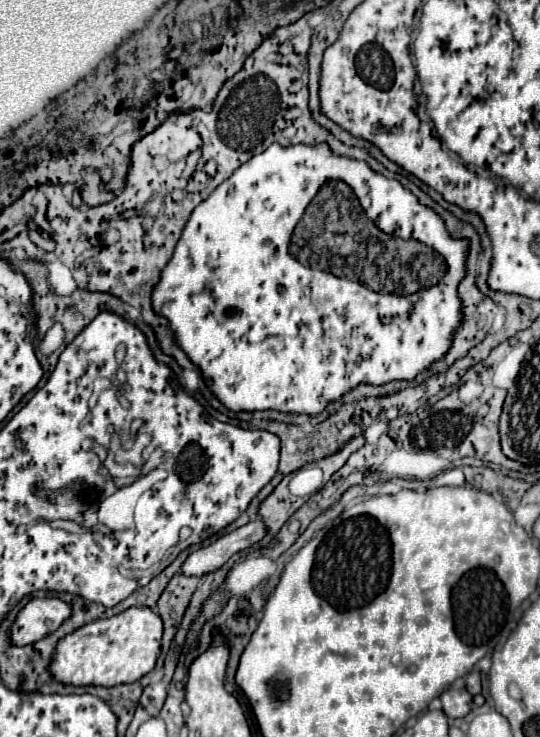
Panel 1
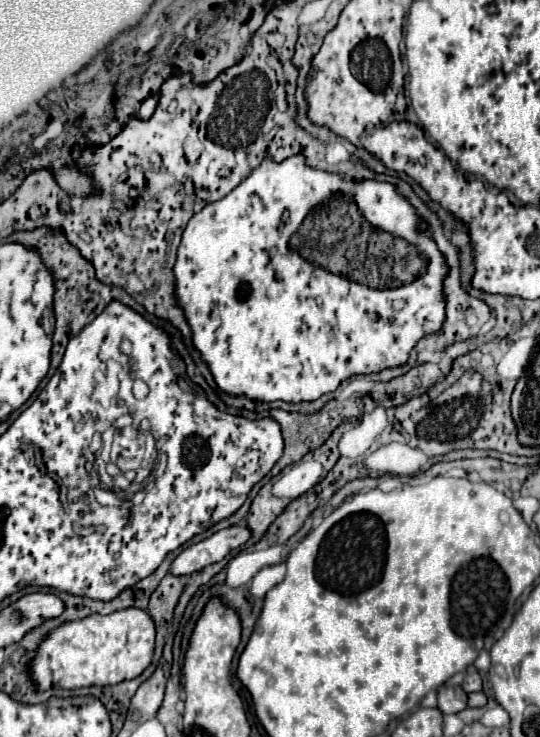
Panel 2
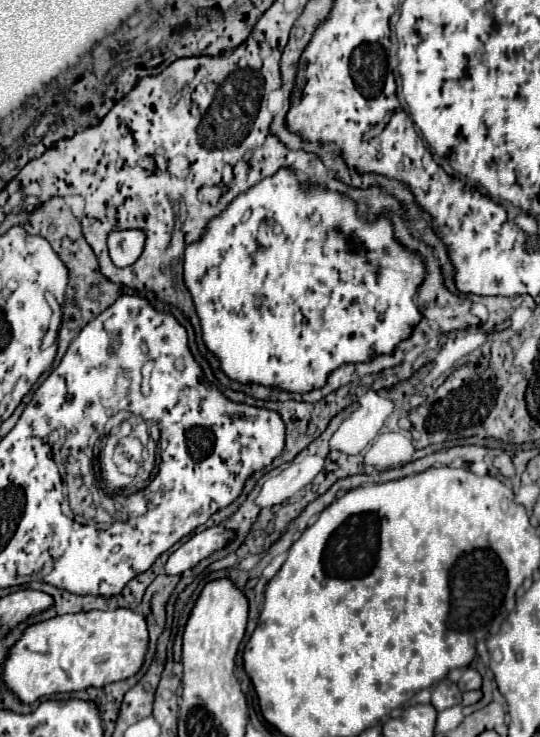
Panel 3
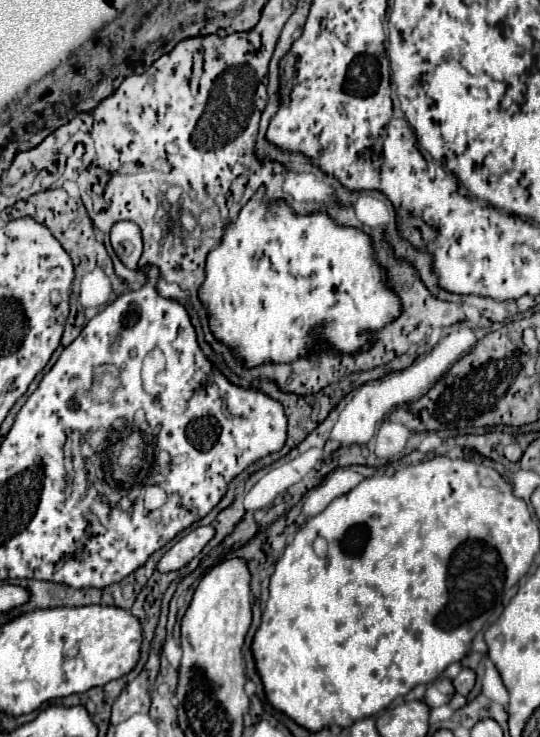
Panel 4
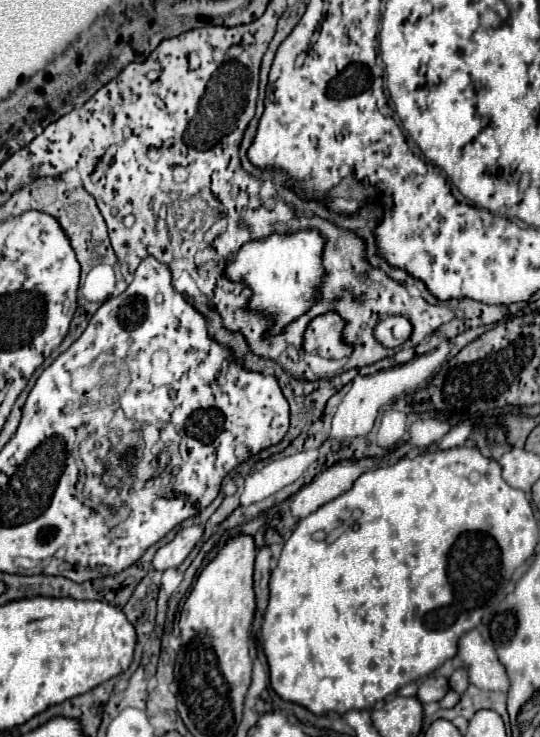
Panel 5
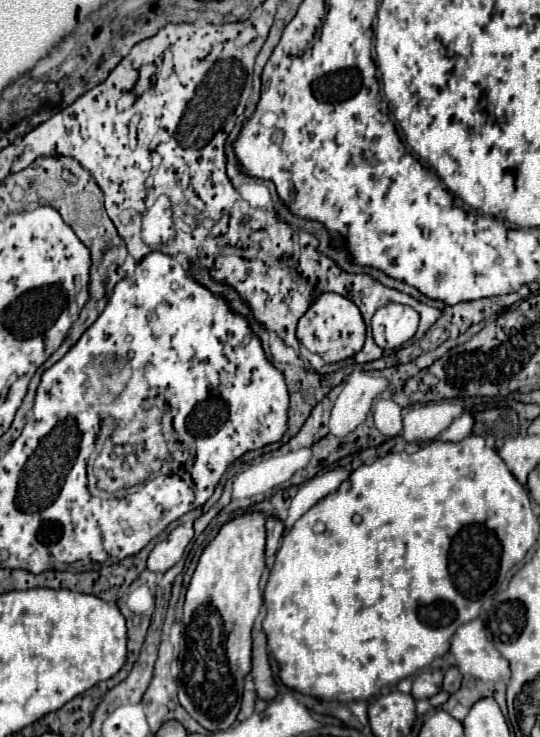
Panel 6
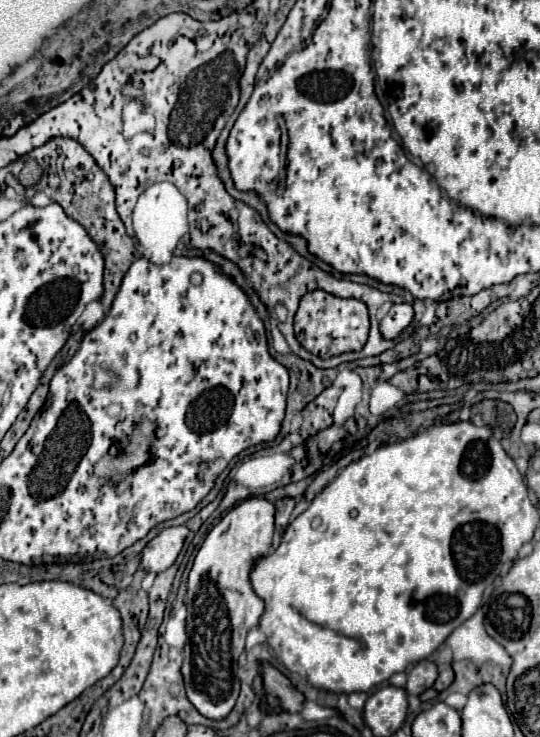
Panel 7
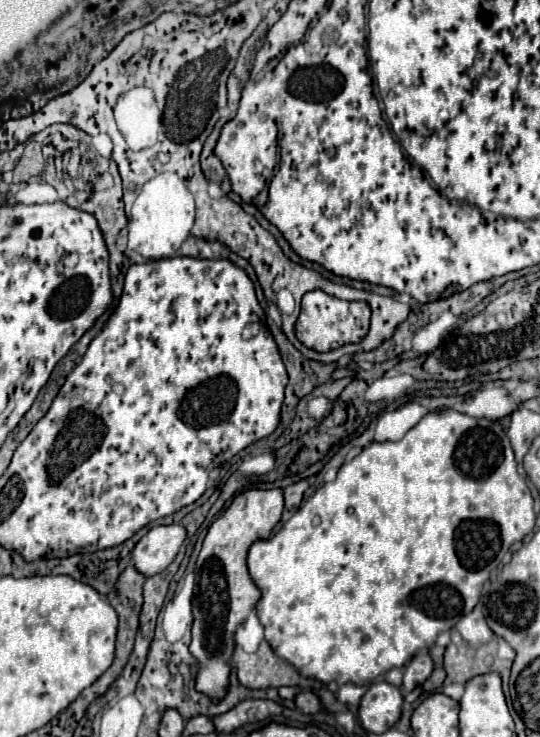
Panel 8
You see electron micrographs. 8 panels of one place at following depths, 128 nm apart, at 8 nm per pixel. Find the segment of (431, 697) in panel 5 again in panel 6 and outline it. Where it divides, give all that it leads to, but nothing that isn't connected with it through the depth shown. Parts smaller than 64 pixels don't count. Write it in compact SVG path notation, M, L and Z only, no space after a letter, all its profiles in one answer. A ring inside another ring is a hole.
M426 668L422 670L414 684L412 684L412 696L414 700L422 700L422 698L430 698L434 694L438 694L442 690L442 672L434 670L434 668Z

